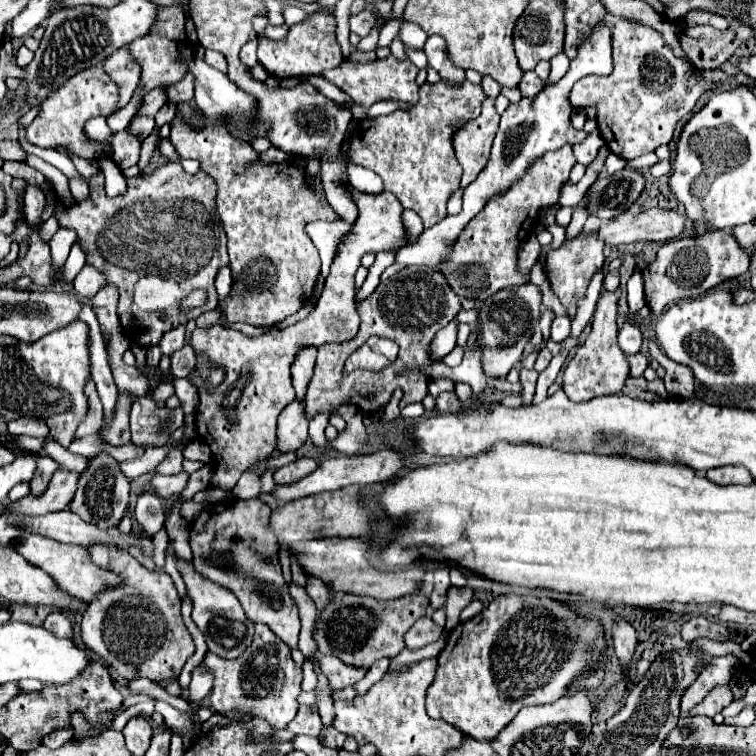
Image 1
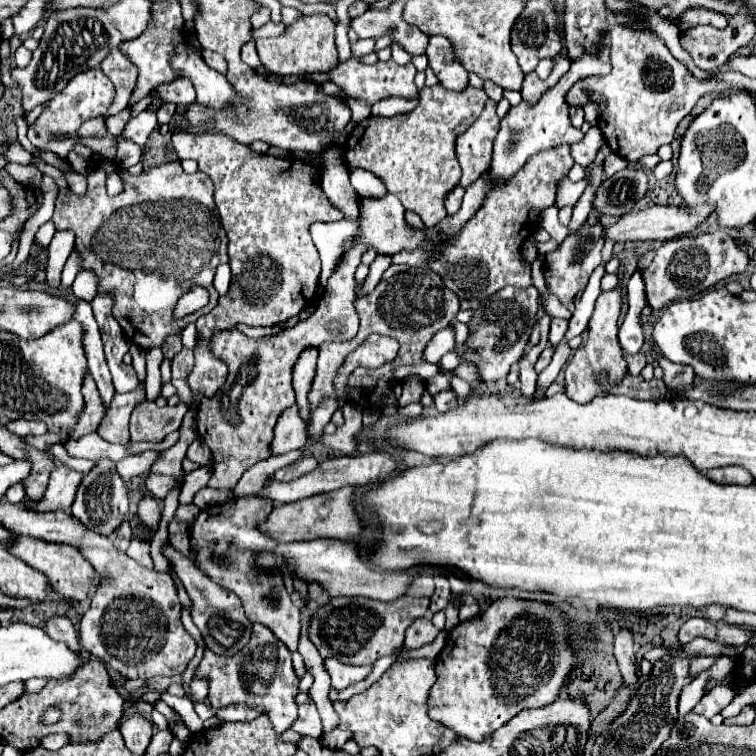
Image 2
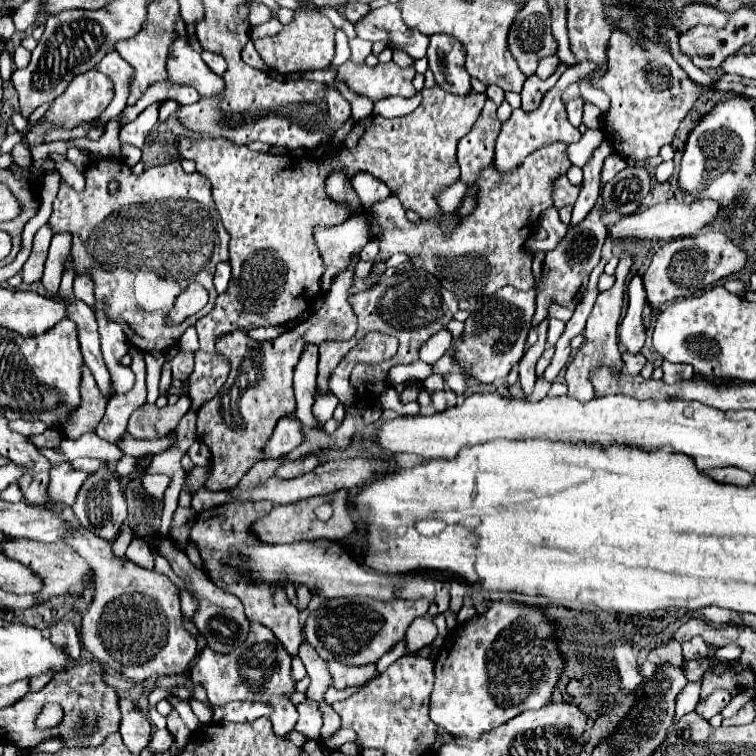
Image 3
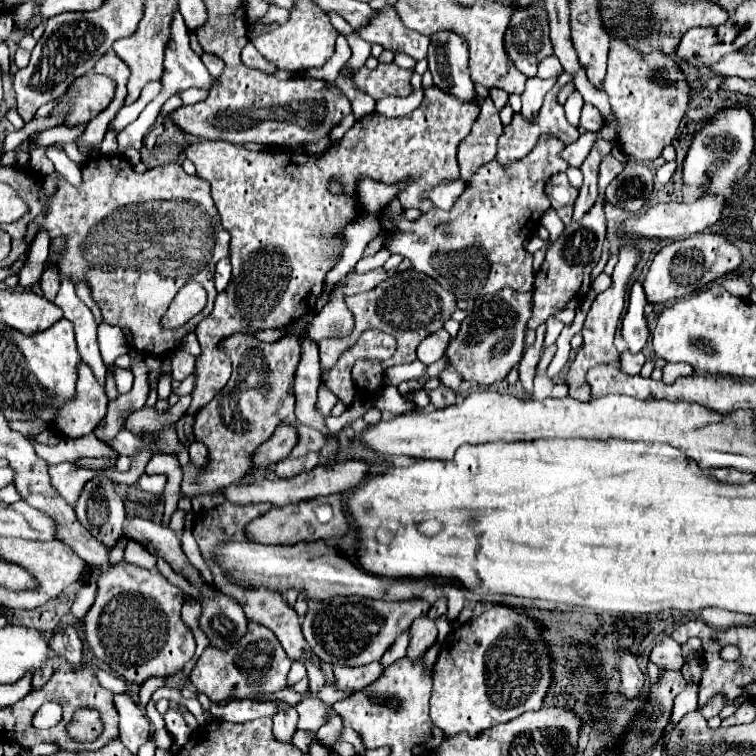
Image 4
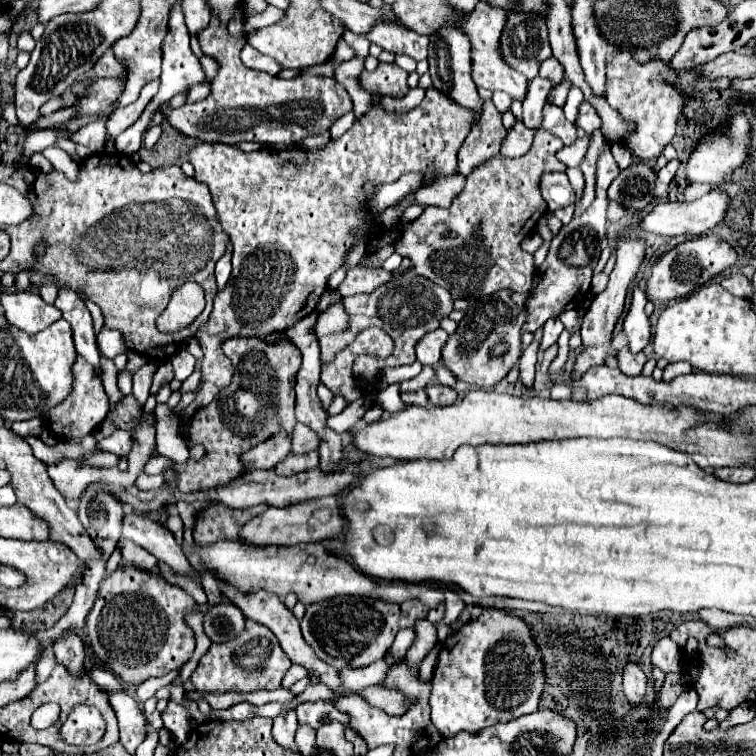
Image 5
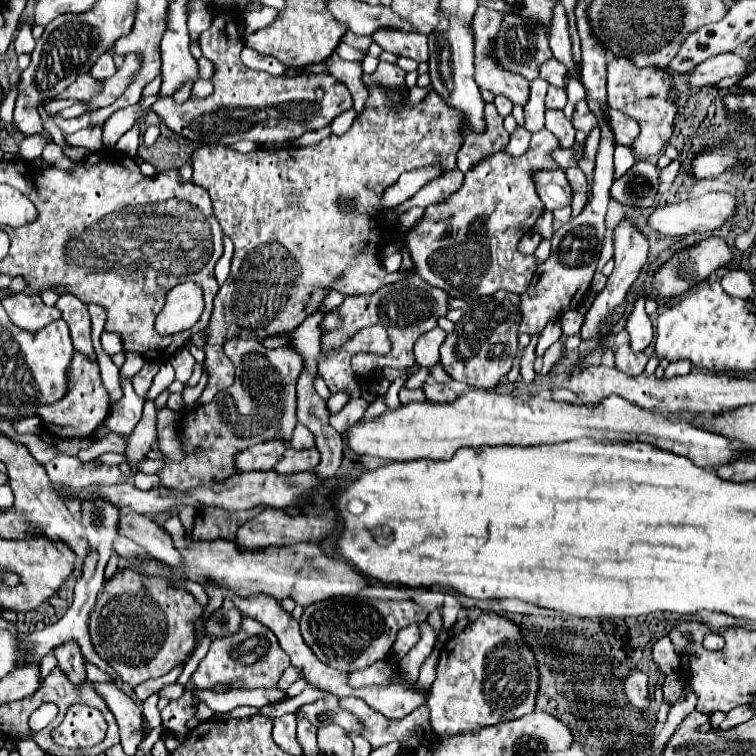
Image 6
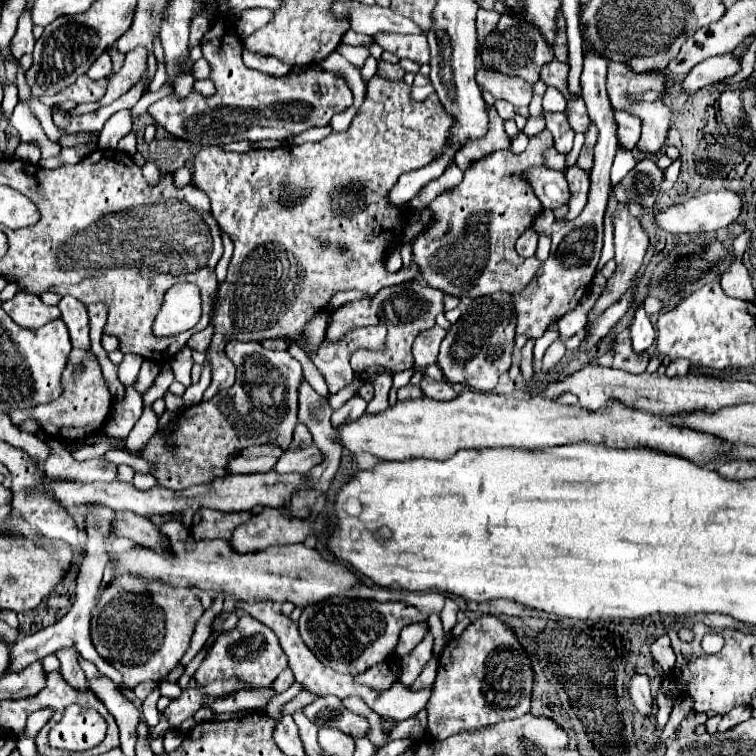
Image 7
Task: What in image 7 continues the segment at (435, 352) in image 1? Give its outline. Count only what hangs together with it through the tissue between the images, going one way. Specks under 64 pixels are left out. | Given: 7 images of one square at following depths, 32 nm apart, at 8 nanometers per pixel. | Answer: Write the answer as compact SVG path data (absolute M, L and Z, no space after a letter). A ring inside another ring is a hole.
M434 326L426 332L422 332L412 346L414 352L414 360L416 360L416 368L426 368L430 364L436 364L436 356L438 356L438 346L444 340L446 330L440 326Z

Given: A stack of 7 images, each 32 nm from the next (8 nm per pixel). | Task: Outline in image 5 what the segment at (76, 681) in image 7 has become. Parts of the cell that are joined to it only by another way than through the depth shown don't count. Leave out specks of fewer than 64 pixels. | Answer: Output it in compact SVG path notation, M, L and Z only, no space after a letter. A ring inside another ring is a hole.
M74 632L58 638L52 644L52 650L56 654L56 658L68 666L70 672L84 672L84 644L80 640L80 636L76 636Z

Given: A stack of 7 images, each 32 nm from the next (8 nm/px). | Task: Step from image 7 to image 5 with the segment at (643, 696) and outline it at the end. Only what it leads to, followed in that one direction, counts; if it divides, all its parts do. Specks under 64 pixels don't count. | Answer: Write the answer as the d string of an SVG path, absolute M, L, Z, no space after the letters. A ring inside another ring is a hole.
M626 660L624 672L622 672L622 682L624 682L624 694L630 702L642 702L644 690L646 690L646 674L638 668L634 660Z

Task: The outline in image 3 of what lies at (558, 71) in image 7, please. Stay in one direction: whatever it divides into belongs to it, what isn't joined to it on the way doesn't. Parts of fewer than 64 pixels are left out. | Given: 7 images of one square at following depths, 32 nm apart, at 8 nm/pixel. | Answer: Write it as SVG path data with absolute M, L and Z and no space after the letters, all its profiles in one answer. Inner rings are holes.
M556 55L543 58L540 60L540 64L538 64L536 74L538 74L540 78L548 78L548 76L558 68L559 63L560 60Z

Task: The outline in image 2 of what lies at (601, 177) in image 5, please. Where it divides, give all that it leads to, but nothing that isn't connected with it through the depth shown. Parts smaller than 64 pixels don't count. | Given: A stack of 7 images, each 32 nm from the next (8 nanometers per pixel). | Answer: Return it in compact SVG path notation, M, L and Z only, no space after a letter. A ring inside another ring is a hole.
M612 152L612 154L608 154L606 160L604 160L604 174L606 174L606 176L614 176L618 170L624 170L624 166L628 166L628 162ZM582 226L582 230L576 232L576 236L566 236L566 240L554 252L546 254L544 276L546 276L546 282L548 282L548 290L552 294L556 294L568 310L574 310L576 296L582 296L590 274L594 272L596 266L602 264L602 254L600 252L602 252L604 240L602 240L600 232L602 232L600 226L592 226L592 228Z

